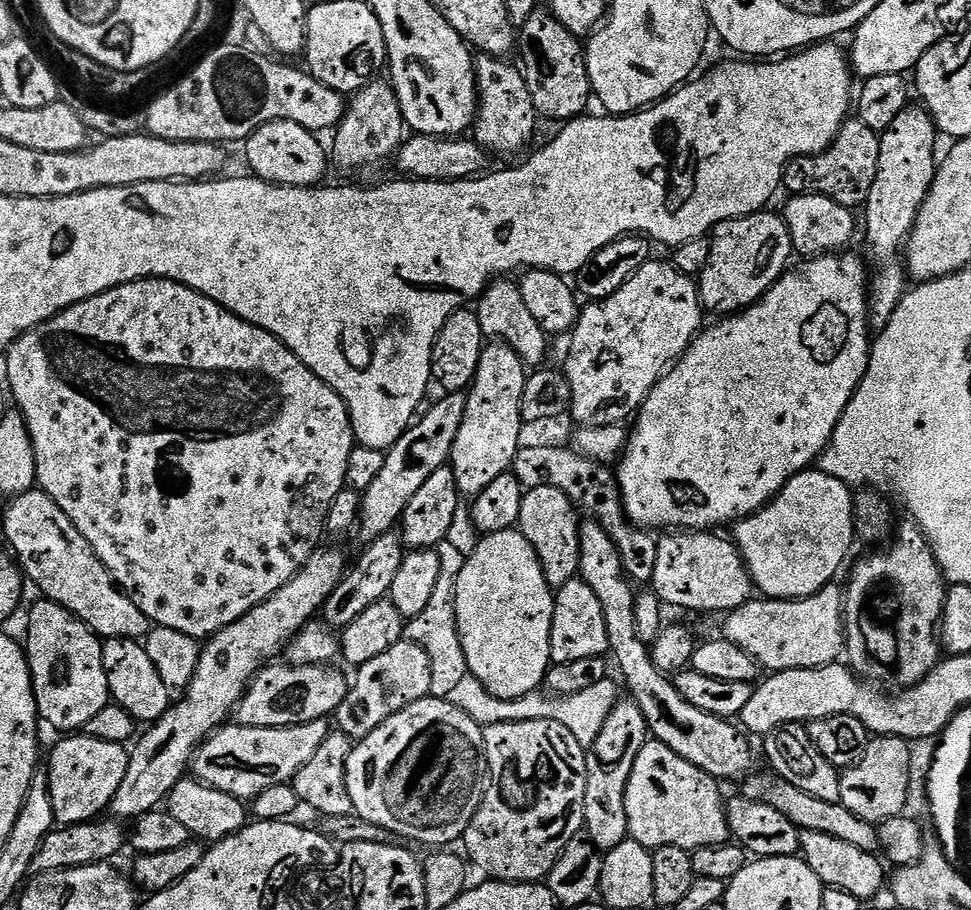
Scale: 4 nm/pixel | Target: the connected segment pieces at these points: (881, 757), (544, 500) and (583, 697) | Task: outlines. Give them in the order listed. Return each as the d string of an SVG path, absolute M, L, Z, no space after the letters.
M873 735L866 745L866 754L862 754L860 761L840 772L839 804L846 806L850 814L858 814L858 818L877 826L901 815L908 804L908 787L912 784L912 748L913 745L909 741L897 736Z
M553 483L527 489L522 498L522 510L518 530L534 546L542 574L546 582L555 590L566 586L566 582L577 579L580 571L580 526L581 517L572 499Z
M471 674L456 684L455 689L447 696L447 700L454 706L458 706L462 714L470 714L470 718L474 718L474 722L481 726L506 722L553 720L562 722L562 726L566 726L566 730L570 730L570 734L574 734L574 738L578 738L578 742L585 746L594 743L598 738L606 718L610 718L610 710L614 710L617 699L616 684L612 678L594 682L594 686L586 686L586 690L578 690L578 694L569 696L554 696L537 690L530 694L522 694L522 698L507 700L490 694L490 690L486 690L482 682L478 682L478 678L474 678Z

